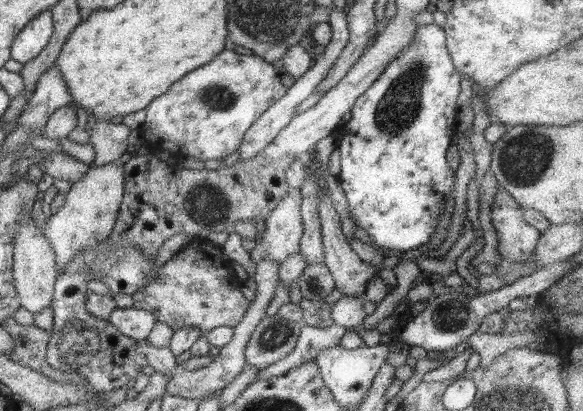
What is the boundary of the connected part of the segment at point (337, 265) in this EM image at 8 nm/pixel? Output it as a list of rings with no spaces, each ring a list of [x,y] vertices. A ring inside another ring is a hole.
[[[326,191],[319,202],[321,233],[323,236],[323,249],[325,252],[325,265],[329,268],[330,274],[333,276],[335,288],[340,290],[343,295],[360,295],[365,293],[366,285],[369,280],[374,277],[382,269],[378,265],[370,265],[351,247],[346,240],[346,235],[341,229],[341,220],[332,205],[330,192]]]

